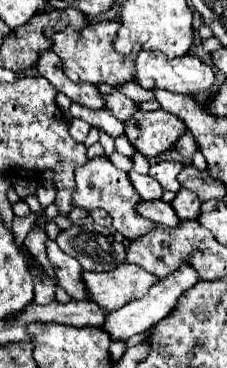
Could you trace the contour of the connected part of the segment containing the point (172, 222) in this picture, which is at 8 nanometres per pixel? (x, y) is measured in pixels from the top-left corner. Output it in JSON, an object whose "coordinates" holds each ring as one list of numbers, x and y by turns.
{"coordinates":[[153,200,153,202,139,202,137,204,137,214,141,214,143,218,153,220,155,224,163,224,163,226,177,226,179,218,173,212,171,204,163,202,163,200]]}

